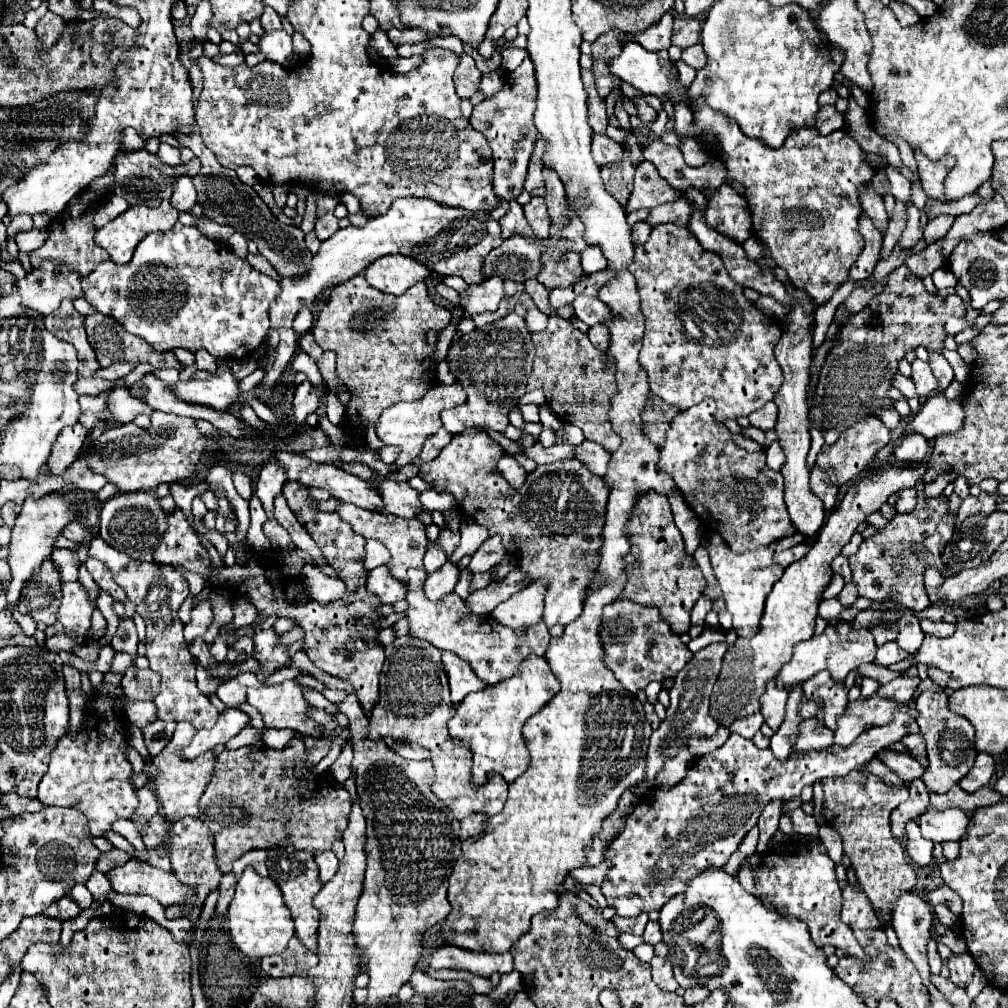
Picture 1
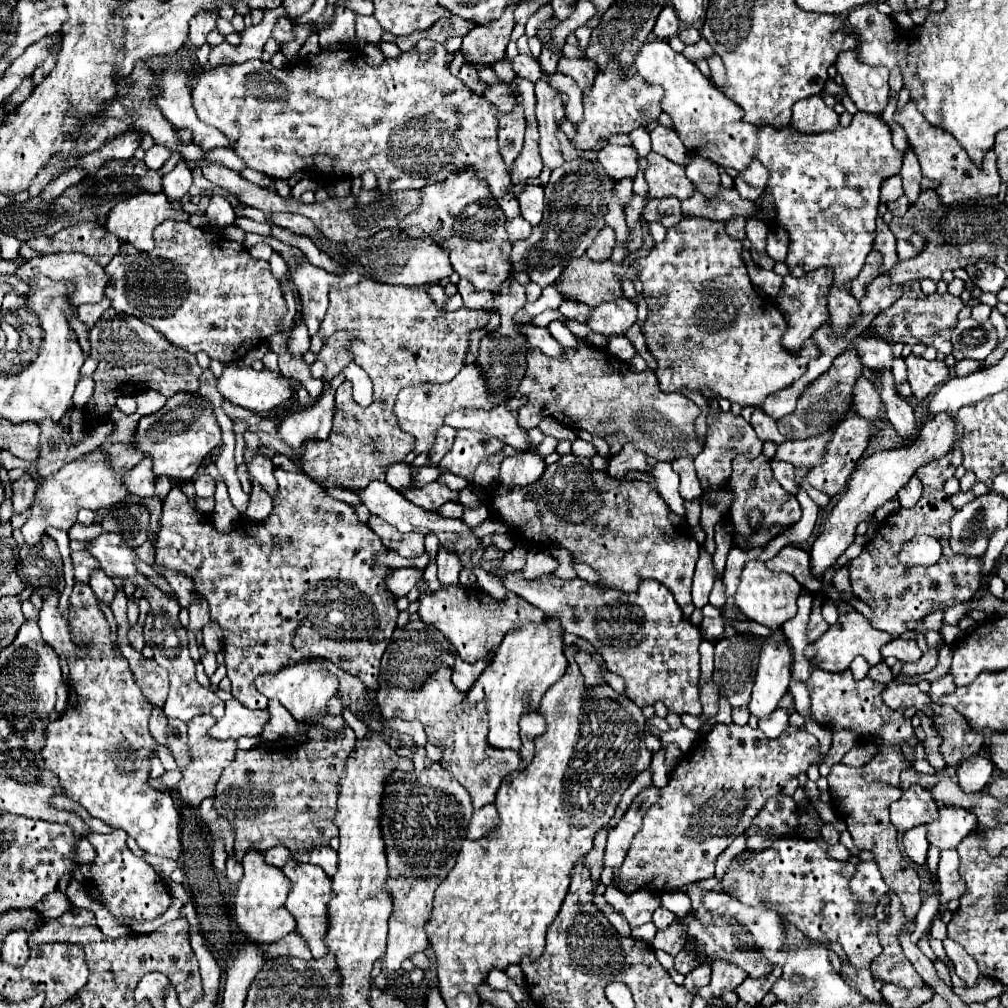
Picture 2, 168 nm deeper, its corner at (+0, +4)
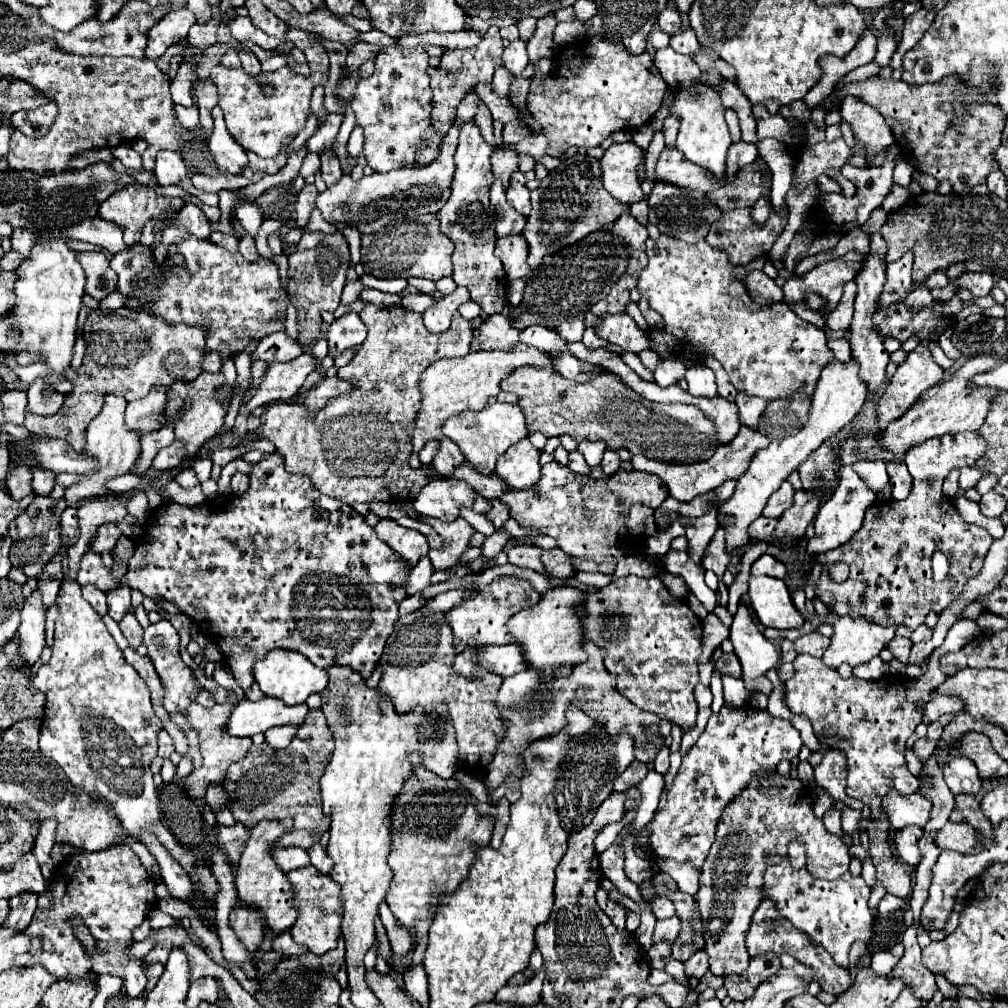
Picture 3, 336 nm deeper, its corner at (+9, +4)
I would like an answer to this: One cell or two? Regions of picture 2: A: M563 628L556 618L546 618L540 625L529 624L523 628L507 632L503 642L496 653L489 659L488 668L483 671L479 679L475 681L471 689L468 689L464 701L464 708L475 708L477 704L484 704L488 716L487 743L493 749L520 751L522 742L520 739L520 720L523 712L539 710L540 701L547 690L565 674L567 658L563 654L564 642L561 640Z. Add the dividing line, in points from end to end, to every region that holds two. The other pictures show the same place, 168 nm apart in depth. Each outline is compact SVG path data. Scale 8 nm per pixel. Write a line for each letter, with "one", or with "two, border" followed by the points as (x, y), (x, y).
A: one

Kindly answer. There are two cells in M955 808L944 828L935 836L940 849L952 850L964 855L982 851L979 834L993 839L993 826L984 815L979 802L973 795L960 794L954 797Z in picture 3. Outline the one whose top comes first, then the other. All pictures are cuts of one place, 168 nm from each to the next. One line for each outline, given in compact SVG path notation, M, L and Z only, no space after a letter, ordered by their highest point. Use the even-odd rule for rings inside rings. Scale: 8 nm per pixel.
M960 794L954 797L955 808L950 814L949 820L956 823L971 825L976 833L983 834L986 838L993 839L993 826L984 815L979 802L973 795Z
M948 820L944 828L935 836L935 843L940 849L952 850L964 855L973 855L982 851L979 833L967 823L956 823Z

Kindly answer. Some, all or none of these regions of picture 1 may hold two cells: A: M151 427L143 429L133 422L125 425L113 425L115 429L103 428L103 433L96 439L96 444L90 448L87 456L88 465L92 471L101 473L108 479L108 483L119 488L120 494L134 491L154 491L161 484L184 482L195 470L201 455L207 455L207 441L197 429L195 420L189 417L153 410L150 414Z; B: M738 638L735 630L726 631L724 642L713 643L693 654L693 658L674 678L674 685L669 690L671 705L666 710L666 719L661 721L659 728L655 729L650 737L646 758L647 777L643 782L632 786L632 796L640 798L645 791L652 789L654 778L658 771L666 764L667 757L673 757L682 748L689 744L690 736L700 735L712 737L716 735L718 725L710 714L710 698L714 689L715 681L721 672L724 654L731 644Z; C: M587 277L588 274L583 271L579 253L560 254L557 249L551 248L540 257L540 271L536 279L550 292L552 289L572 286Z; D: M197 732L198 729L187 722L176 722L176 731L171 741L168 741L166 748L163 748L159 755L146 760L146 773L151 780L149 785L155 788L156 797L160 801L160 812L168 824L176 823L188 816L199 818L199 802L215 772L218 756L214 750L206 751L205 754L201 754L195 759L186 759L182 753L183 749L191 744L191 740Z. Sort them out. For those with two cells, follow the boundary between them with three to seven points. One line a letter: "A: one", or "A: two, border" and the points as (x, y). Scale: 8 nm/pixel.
A: one
B: one
C: one
D: one

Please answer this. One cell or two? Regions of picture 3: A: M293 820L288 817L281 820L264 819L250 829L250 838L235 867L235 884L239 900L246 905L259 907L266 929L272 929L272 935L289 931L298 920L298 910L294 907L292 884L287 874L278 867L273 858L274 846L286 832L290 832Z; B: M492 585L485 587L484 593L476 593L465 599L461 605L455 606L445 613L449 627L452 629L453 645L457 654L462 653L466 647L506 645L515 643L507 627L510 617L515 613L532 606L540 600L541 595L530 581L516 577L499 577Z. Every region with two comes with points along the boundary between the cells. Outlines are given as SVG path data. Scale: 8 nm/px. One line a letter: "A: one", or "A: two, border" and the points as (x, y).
A: one
B: one

